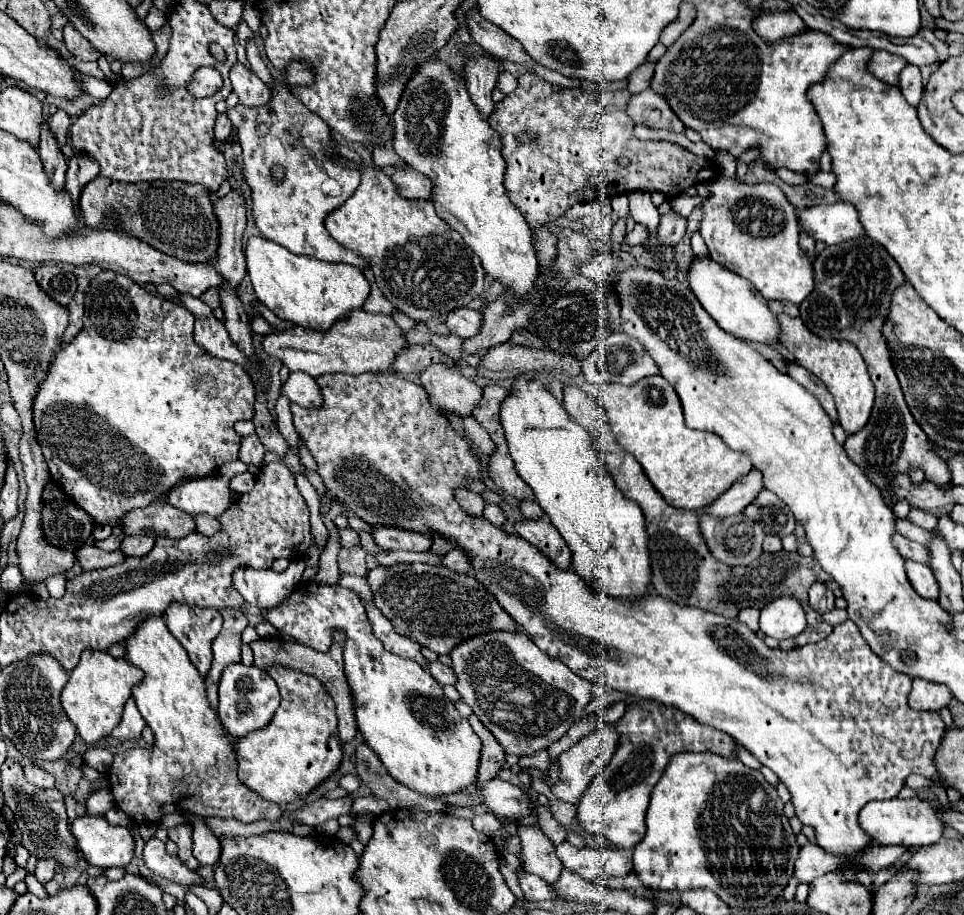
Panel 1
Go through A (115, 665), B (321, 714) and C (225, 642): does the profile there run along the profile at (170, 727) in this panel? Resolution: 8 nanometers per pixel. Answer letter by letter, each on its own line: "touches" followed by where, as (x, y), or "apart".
A: touches (138, 668)
B: touches (248, 786)
C: touches (206, 694)

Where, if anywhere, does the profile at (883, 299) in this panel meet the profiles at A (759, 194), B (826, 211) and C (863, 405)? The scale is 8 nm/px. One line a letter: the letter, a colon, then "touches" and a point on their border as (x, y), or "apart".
A: touches (815, 282)
B: touches (846, 240)
C: touches (862, 358)

